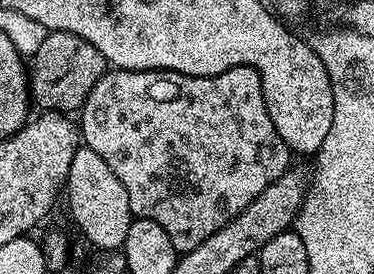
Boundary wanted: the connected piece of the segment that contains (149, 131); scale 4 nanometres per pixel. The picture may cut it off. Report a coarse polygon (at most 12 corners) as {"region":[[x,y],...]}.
{"region":[[250,66],[105,73],[79,134],[199,248],[291,166]]}

